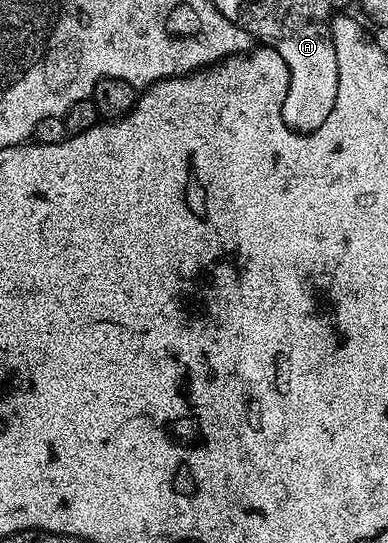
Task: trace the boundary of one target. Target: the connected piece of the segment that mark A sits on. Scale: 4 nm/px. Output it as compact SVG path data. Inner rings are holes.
M331 16L316 17L316 21L304 21L304 25L296 25L292 33L284 33L284 37L264 37L264 33L256 33L253 40L261 46L272 49L282 55L290 71L290 87L283 100L283 121L298 133L313 133L326 121L334 107L334 99L338 95L338 61L337 52L331 30Z

